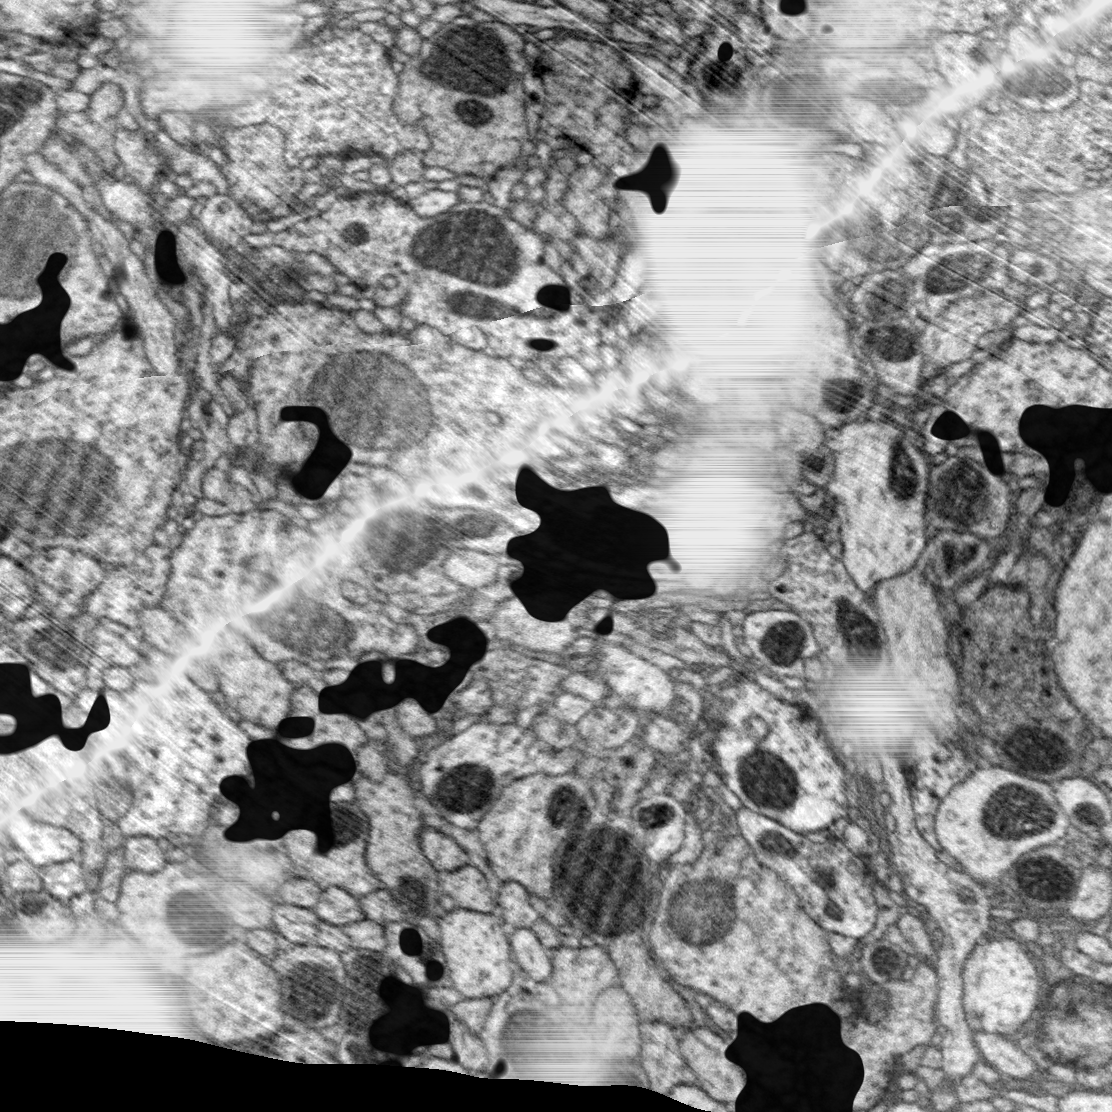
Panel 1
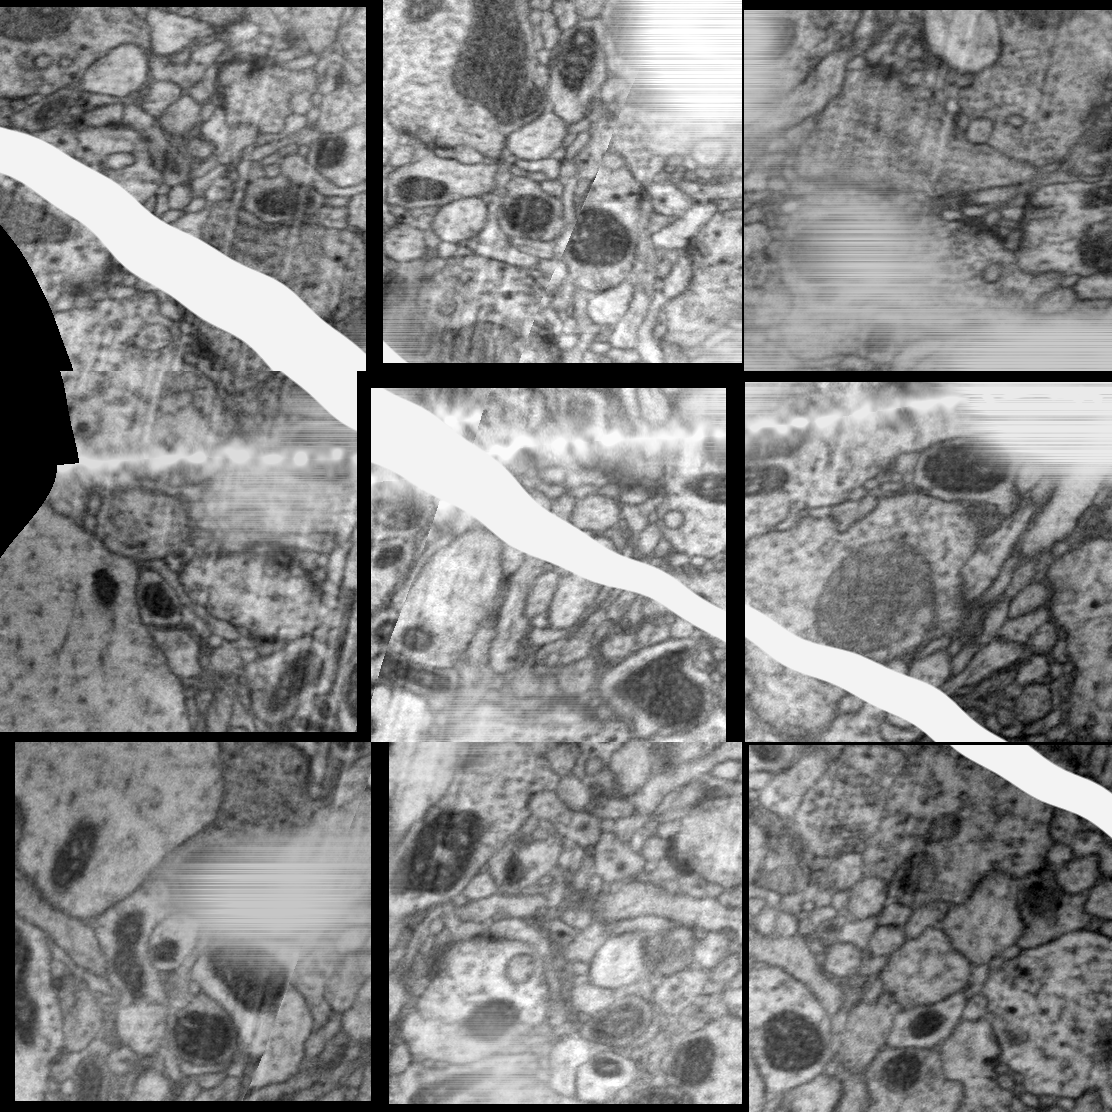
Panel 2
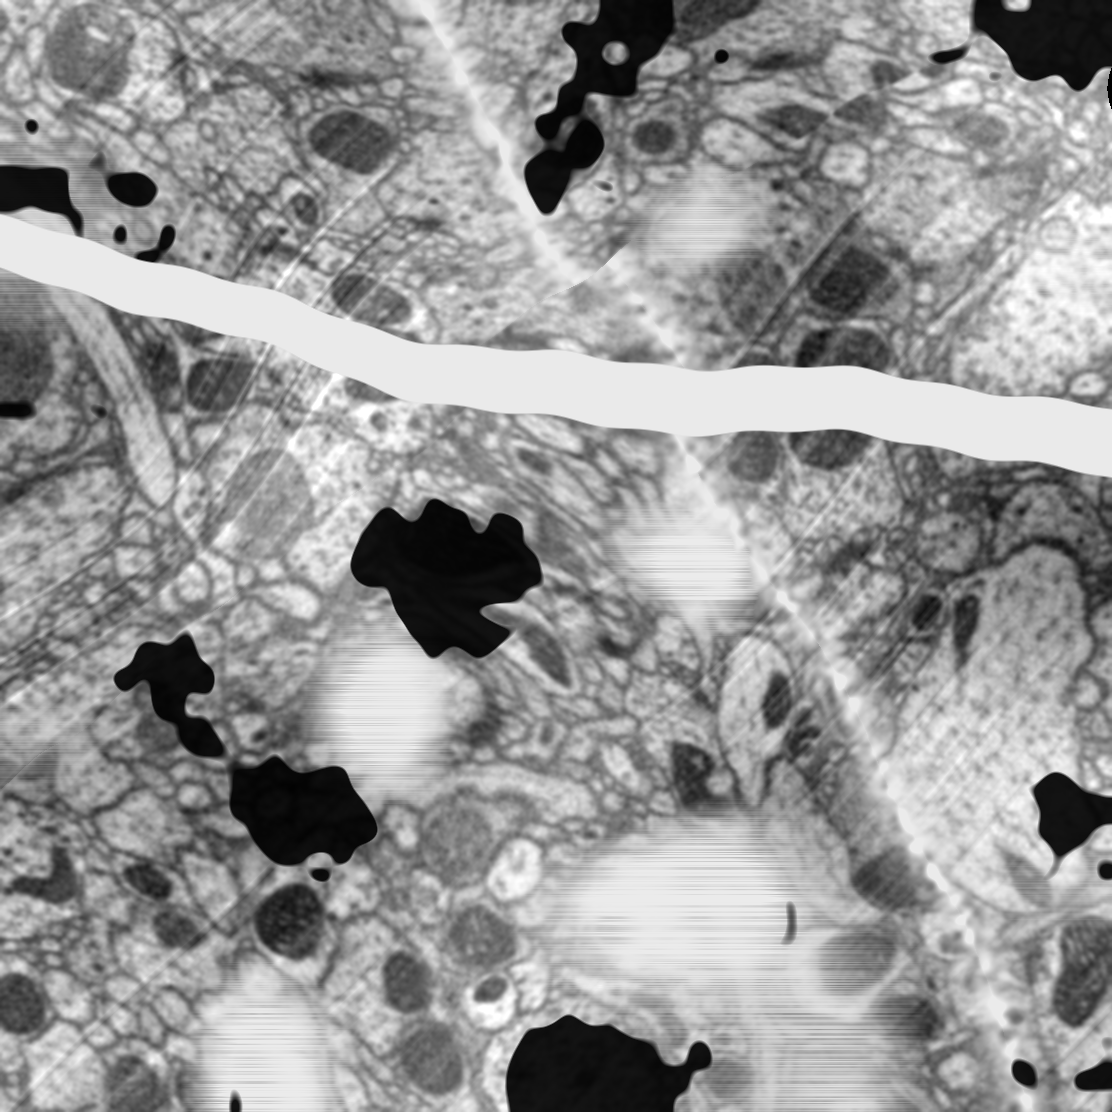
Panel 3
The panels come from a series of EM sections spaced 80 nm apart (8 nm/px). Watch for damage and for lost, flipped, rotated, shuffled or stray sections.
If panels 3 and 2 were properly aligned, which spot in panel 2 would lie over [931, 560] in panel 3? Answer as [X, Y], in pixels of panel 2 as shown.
[163, 547]

